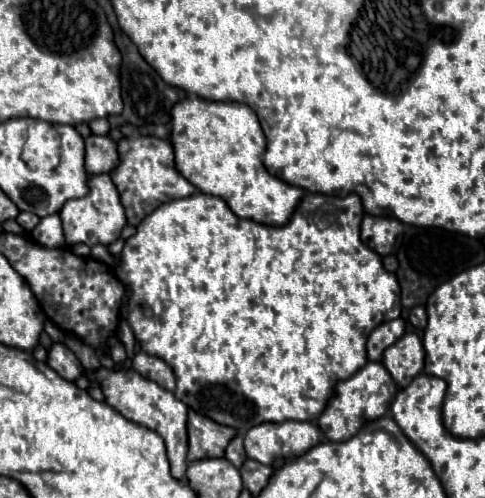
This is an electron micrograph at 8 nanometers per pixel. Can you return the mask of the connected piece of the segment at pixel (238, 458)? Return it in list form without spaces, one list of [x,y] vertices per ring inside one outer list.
[[[235,436],[233,440],[231,440],[231,444],[227,446],[227,452],[225,452],[225,458],[229,460],[229,462],[233,462],[233,466],[237,466],[237,468],[241,468],[241,464],[245,462],[245,448],[243,448],[243,438],[241,436]]]

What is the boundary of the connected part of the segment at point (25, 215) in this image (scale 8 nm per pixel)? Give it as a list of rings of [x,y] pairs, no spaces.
[[[19,212],[15,220],[19,222],[19,226],[21,226],[25,232],[31,232],[33,226],[37,226],[39,216],[37,216],[37,214],[29,214],[29,212]]]

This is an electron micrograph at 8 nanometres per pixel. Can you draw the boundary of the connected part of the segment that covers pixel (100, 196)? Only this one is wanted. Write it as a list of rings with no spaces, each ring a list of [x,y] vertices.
[[[111,174],[91,176],[89,178],[89,194],[83,198],[77,198],[77,200],[67,200],[59,216],[63,220],[65,240],[69,246],[79,244],[79,242],[85,242],[87,246],[95,246],[95,244],[109,246],[121,236],[121,230],[127,224],[125,210],[121,206],[119,192],[111,180]]]

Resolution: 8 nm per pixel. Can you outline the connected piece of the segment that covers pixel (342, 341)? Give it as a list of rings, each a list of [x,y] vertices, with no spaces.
[[[195,192],[189,198],[171,200],[161,204],[155,212],[151,212],[139,226],[137,232],[127,238],[125,248],[121,252],[121,266],[115,270],[119,280],[131,288],[131,298],[121,314],[127,318],[129,326],[135,332],[135,338],[141,342],[145,354],[153,354],[165,360],[177,378],[175,398],[185,402],[197,414],[205,414],[213,418],[213,422],[231,426],[245,434],[253,426],[261,422],[285,422],[285,420],[317,420],[325,410],[329,398],[333,398],[335,384],[351,378],[361,366],[367,362],[365,342],[375,326],[381,322],[389,322],[401,314],[401,288],[397,276],[387,272],[381,264],[381,256],[369,246],[365,246],[359,238],[361,218],[365,216],[361,198],[357,194],[349,194],[345,198],[311,194],[307,192],[293,212],[291,220],[285,226],[265,226],[253,220],[243,220],[231,212],[223,198]]]

